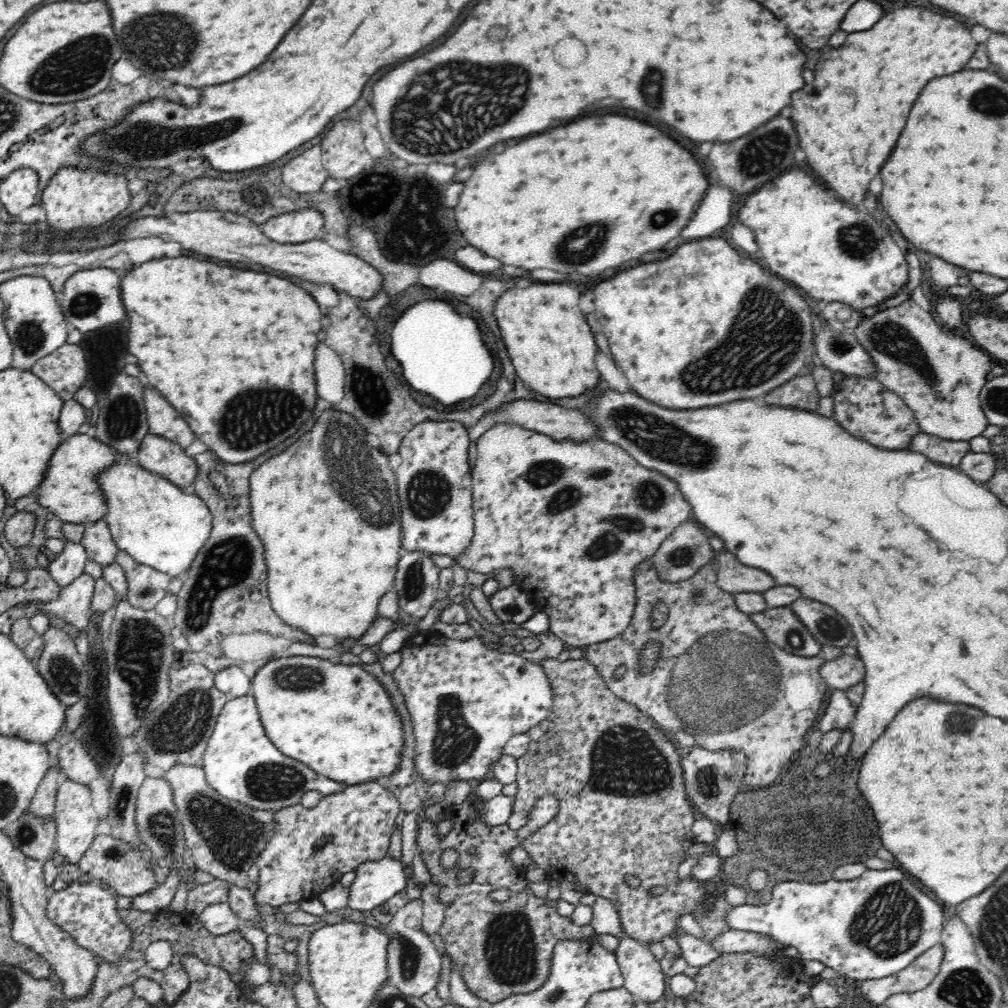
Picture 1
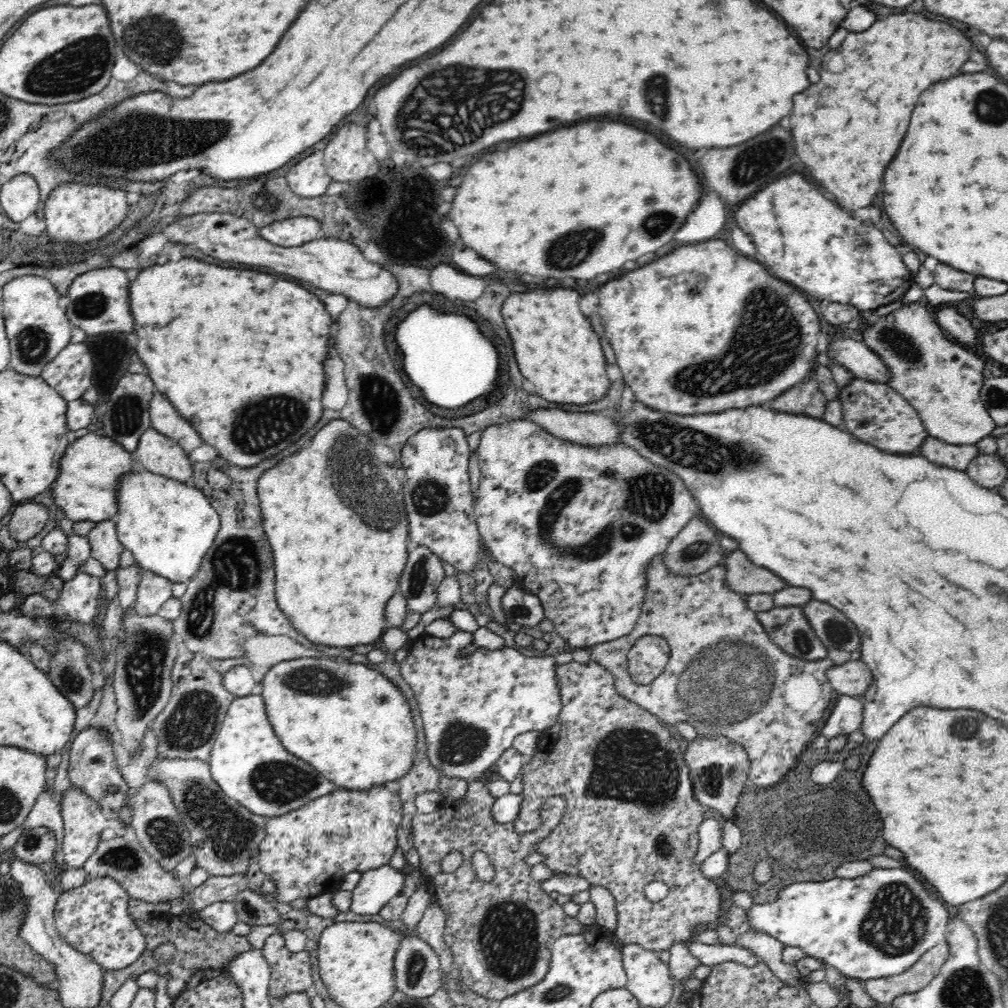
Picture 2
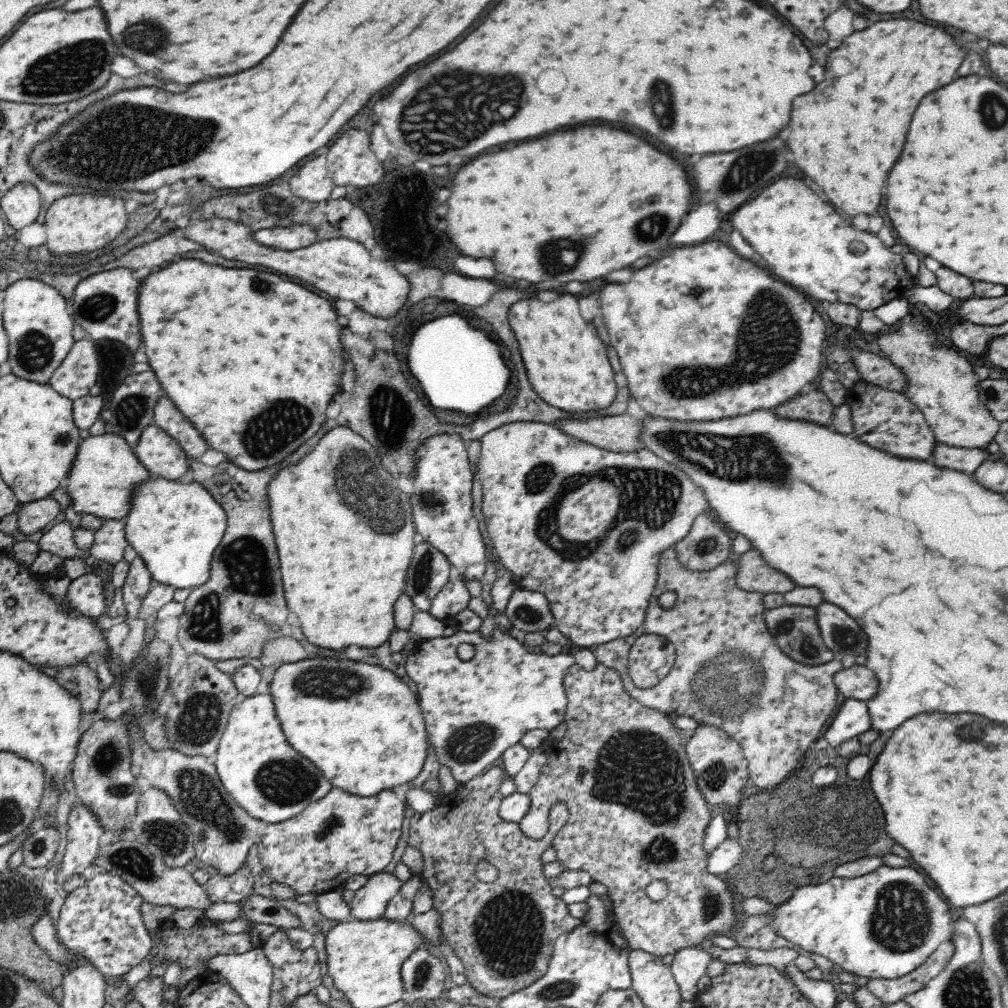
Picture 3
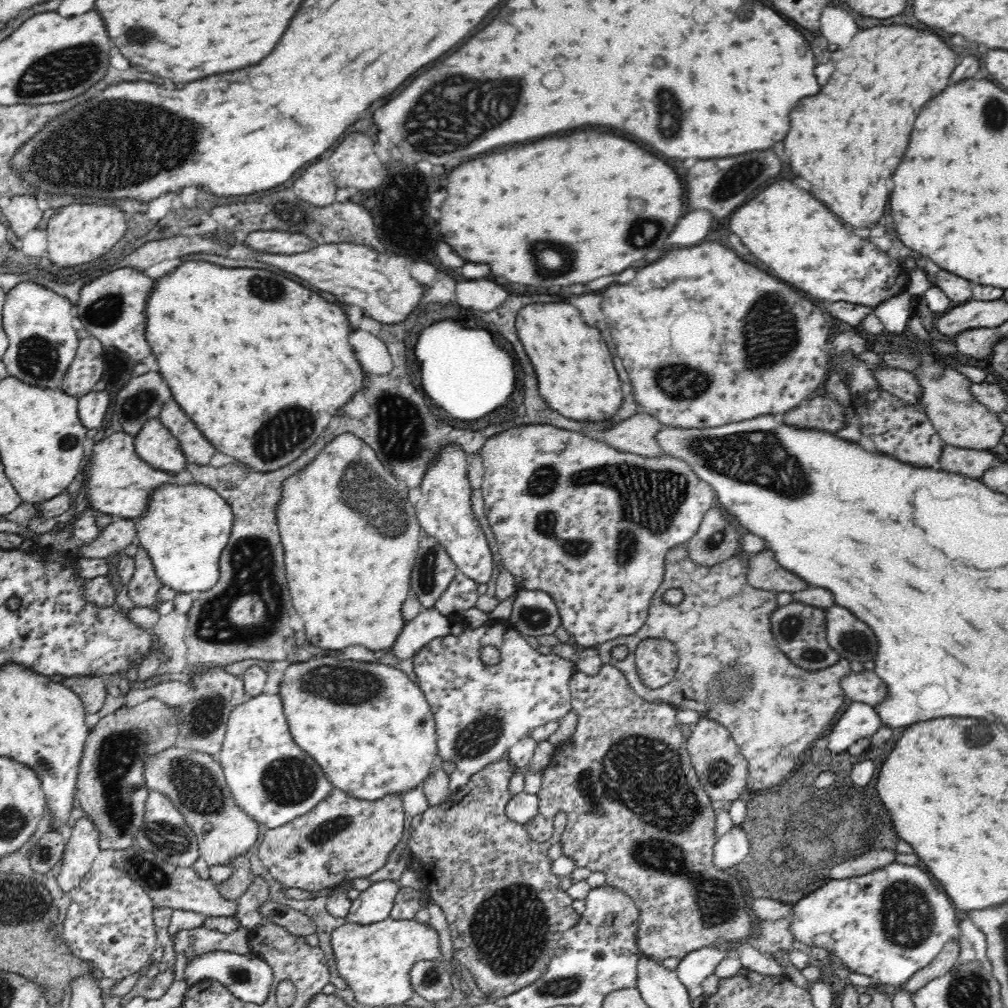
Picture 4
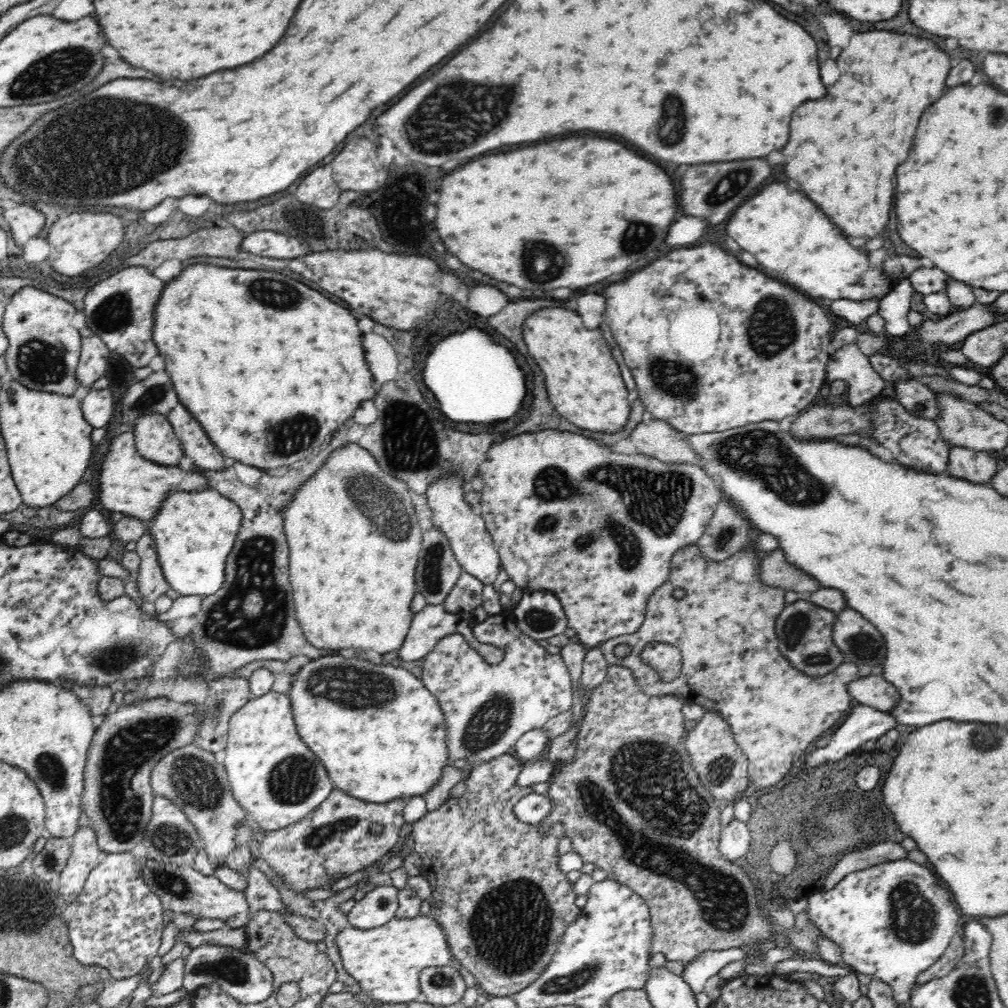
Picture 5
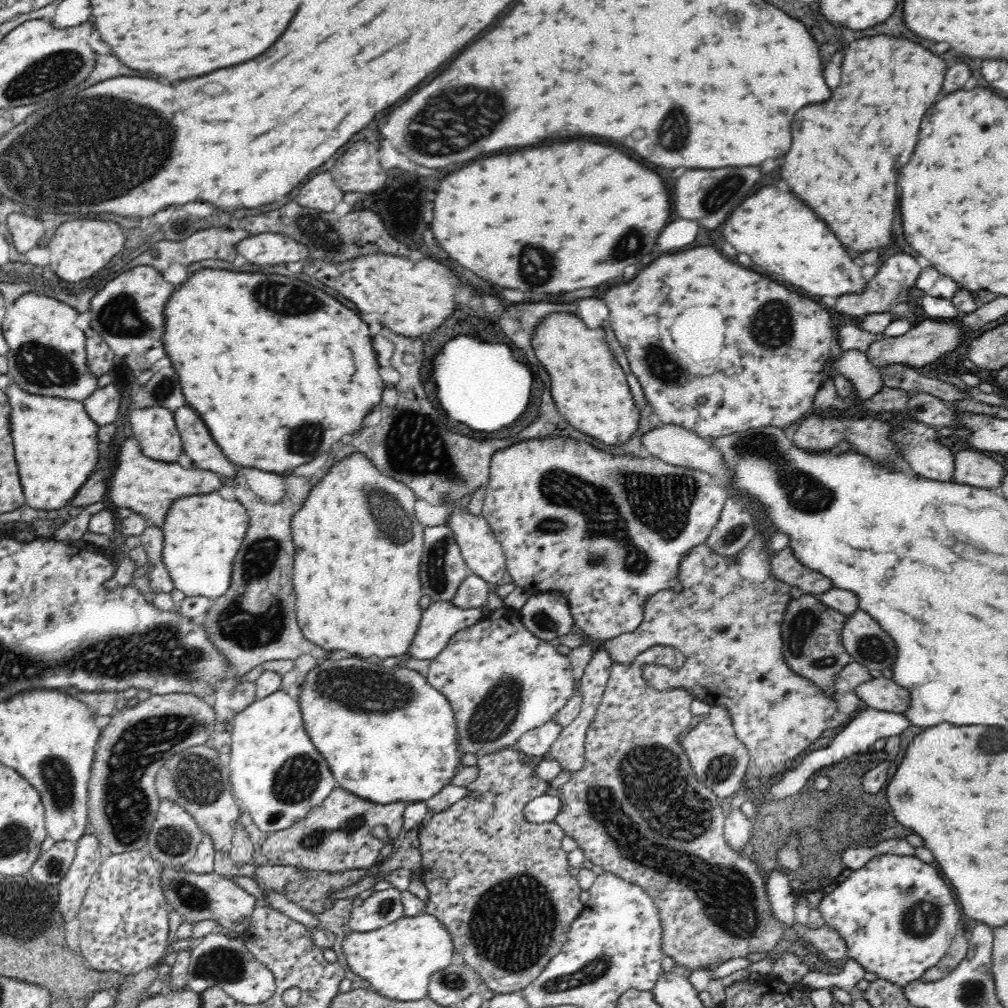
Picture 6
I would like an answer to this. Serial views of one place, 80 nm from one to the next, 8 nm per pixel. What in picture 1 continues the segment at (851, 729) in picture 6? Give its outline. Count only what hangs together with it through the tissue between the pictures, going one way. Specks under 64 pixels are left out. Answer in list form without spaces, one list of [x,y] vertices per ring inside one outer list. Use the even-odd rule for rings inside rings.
[[[832,688],[828,704],[826,704],[824,713],[818,722],[818,728],[822,732],[834,730],[834,728],[848,730],[856,711],[857,709],[852,707],[852,703],[850,703],[844,690]]]

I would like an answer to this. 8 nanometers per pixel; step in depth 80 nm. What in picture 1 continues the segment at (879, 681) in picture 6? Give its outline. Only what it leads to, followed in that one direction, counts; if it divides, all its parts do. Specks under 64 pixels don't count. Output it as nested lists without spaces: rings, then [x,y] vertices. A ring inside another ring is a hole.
[[[844,651],[834,659],[824,660],[819,666],[819,673],[829,687],[845,691],[848,686],[864,679],[865,670],[859,656]]]

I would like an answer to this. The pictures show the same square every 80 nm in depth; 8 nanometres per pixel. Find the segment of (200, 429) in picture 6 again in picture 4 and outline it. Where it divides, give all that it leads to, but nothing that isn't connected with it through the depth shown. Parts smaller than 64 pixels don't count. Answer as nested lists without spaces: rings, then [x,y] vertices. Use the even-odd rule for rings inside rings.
[[[174,401],[166,402],[157,417],[160,423],[178,440],[188,462],[208,464],[217,450],[208,443],[192,419]]]

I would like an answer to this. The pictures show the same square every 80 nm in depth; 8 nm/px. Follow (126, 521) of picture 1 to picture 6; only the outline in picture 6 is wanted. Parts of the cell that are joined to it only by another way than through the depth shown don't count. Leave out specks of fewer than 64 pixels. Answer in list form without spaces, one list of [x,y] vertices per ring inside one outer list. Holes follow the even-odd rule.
[[[216,491],[208,494],[192,494],[176,500],[164,516],[162,529],[162,562],[172,579],[174,589],[182,591],[184,596],[205,596],[212,599],[226,592],[232,576],[232,558],[236,556],[238,546],[248,530],[246,508],[234,500],[224,500]]]

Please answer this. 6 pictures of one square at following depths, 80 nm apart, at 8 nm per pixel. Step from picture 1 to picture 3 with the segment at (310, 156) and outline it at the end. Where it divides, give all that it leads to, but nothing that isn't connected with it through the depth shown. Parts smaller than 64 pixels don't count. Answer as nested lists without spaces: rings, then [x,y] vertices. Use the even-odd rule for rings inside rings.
[[[316,156],[310,160],[310,164],[306,164],[306,168],[300,168],[297,174],[288,179],[291,191],[298,198],[310,202],[322,202],[330,198],[335,184],[326,160],[325,156]]]

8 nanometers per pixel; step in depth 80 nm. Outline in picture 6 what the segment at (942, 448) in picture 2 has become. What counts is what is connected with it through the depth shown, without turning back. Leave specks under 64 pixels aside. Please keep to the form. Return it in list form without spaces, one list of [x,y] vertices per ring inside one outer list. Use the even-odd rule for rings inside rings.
[[[972,448],[961,449],[953,455],[952,476],[955,482],[998,490],[1006,472],[1000,463],[984,455],[984,451],[976,451]]]

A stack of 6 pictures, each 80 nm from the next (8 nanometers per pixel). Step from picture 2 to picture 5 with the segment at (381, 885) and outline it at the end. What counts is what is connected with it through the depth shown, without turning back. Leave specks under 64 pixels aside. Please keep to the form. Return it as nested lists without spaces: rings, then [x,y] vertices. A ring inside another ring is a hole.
[[[378,886],[366,892],[347,915],[348,924],[360,929],[386,924],[395,918],[398,894],[399,889],[394,886]]]

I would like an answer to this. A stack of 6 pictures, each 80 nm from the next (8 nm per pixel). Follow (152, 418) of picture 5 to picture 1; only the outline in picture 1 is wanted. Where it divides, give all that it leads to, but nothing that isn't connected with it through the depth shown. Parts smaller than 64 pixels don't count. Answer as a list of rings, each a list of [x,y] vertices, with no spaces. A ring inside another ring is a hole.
[[[148,434],[136,455],[139,464],[146,470],[159,474],[178,489],[184,491],[195,482],[198,470],[195,458],[186,456],[178,443]]]

